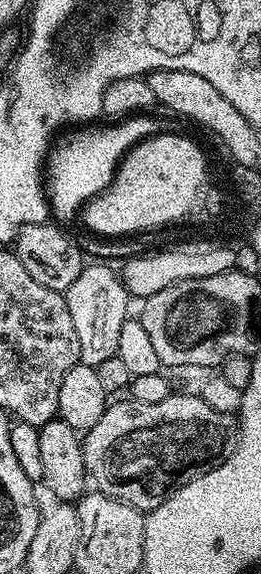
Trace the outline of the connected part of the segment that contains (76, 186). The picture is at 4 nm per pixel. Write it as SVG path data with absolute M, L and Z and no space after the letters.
M132 115L118 122L105 124L109 126L91 124L74 129L67 136L70 136L69 138L50 151L45 183L50 215L58 225L67 226L67 223L73 220L75 222L85 203L109 186L118 164L135 143L168 131L169 126L166 122L153 116L155 115Z

